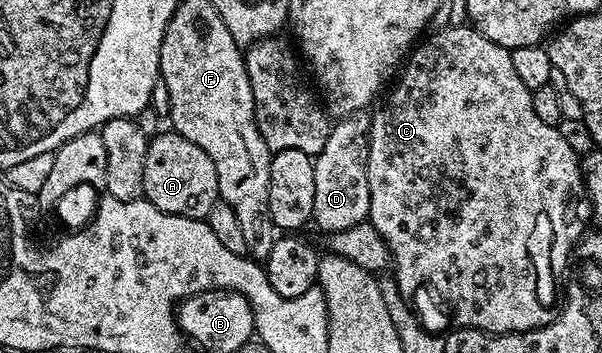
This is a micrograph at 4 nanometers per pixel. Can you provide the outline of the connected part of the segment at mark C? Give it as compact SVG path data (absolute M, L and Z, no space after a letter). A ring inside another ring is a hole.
M467 27L444 28L434 33L429 40L421 39L408 53L396 89L377 110L376 116L374 112L371 117L368 130L368 220L374 230L382 234L390 250L394 272L396 268L394 279L404 294L412 294L416 288L429 284L444 300L446 298L452 302L450 316L459 327L477 328L493 334L528 332L531 328L544 327L544 311L551 306L552 291L558 284L558 278L548 265L548 244L552 244L552 232L560 232L560 212L570 212L568 191L572 183L578 180L578 153L570 150L570 145L566 143L566 138L562 138L557 125L542 122L542 118L534 114L532 91L522 86L510 62L509 49L490 42L490 38L476 31L475 27Z

